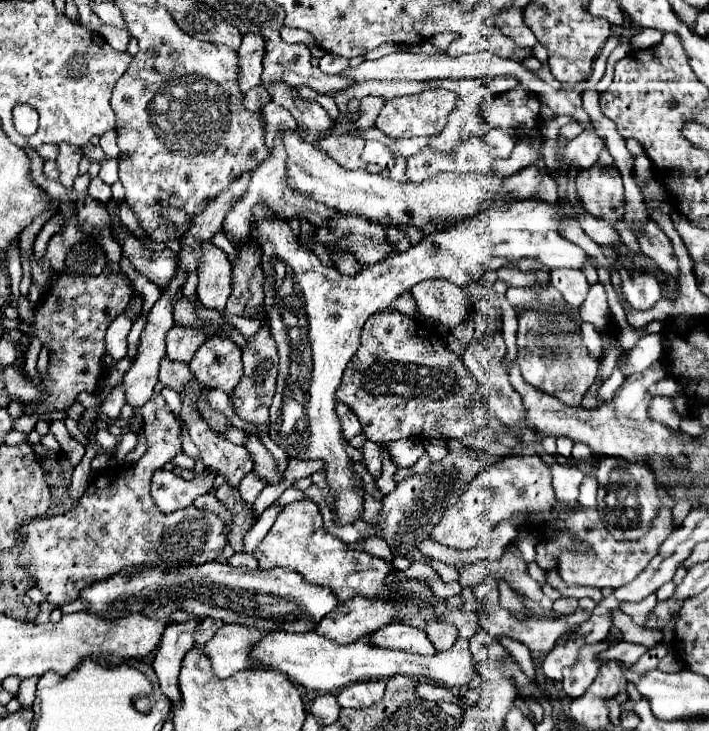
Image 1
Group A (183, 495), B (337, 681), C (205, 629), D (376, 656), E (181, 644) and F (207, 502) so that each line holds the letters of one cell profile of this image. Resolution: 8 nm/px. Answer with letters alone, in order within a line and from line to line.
A
B D
C
E
F

